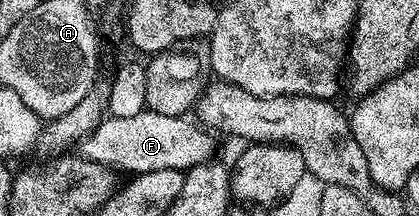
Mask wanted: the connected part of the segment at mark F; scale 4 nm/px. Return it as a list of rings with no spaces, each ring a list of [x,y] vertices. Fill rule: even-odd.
[[[148,110],[132,115],[131,118],[109,116],[102,119],[101,124],[93,132],[81,137],[79,152],[91,162],[102,164],[105,168],[129,172],[125,174],[167,168],[188,170],[210,159],[210,133],[204,127],[194,124],[185,116],[155,114]]]

